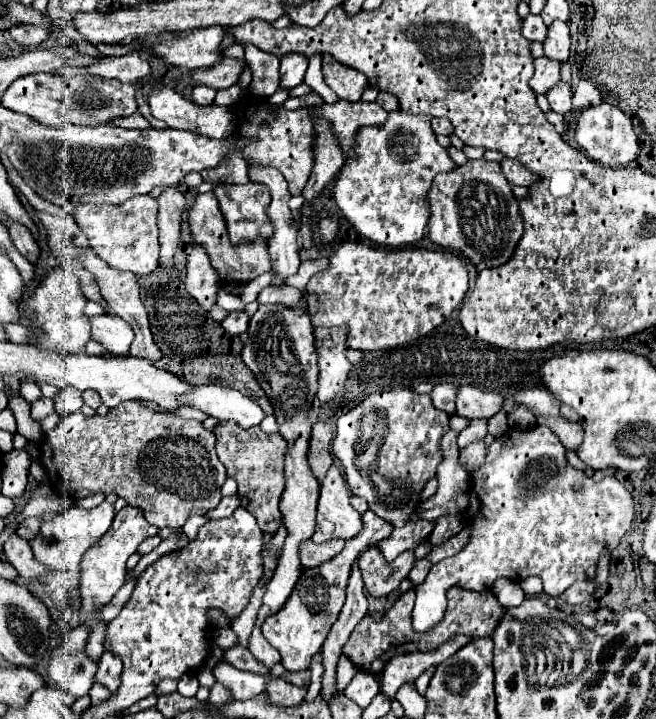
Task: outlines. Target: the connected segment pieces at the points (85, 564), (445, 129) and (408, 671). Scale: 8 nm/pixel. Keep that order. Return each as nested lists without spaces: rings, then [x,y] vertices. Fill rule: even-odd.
[[[126,505],[116,517],[114,523],[110,527],[110,531],[106,531],[106,535],[102,535],[102,541],[98,541],[94,547],[90,547],[80,563],[82,569],[82,579],[80,579],[80,609],[78,609],[79,625],[86,624],[91,628],[92,634],[86,643],[86,651],[90,657],[94,657],[98,661],[98,657],[104,651],[103,642],[106,631],[106,625],[99,620],[99,613],[102,607],[106,607],[106,603],[110,603],[110,599],[118,593],[118,589],[122,587],[122,583],[126,581],[126,559],[136,551],[136,547],[142,543],[142,539],[158,535],[158,529],[152,527],[142,511],[138,507]]]
[[[434,117],[432,119],[432,129],[434,129],[434,133],[436,135],[450,135],[452,133],[452,125],[450,125],[450,121],[448,119],[444,119],[444,117]]]
[[[458,635],[448,639],[442,647],[438,647],[438,651],[432,653],[404,653],[404,655],[396,655],[388,661],[384,673],[382,673],[382,693],[388,695],[390,699],[394,699],[398,687],[402,683],[408,681],[416,681],[418,675],[422,671],[426,671],[432,665],[442,663],[444,659],[448,659],[450,655],[454,655],[458,649],[462,649],[466,643],[470,643],[472,639],[466,635]]]

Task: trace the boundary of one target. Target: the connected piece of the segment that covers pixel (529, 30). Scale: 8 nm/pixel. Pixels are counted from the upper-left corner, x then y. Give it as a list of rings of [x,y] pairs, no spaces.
[[[528,13],[528,17],[522,19],[522,35],[526,39],[534,39],[534,41],[544,41],[546,37],[546,25],[542,23],[542,17],[540,15],[534,15],[534,13]]]

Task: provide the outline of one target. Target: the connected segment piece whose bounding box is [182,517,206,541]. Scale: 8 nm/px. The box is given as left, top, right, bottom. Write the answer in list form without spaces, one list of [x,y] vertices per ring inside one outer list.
[[[194,517],[194,519],[188,519],[186,521],[186,525],[182,527],[182,531],[188,535],[188,539],[192,541],[196,535],[198,535],[198,529],[202,527],[206,523],[206,519],[204,517]]]

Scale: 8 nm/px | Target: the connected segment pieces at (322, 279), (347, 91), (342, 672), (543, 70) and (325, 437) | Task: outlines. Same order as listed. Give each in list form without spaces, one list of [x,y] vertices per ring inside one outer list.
[[[342,243],[334,249],[334,253],[330,255],[330,267],[316,273],[310,279],[310,293],[306,295],[306,305],[308,305],[308,313],[312,317],[312,325],[314,327],[342,327],[348,325],[348,337],[346,343],[352,349],[360,349],[360,351],[378,351],[378,349],[392,349],[392,347],[400,347],[420,335],[430,333],[434,327],[438,327],[444,319],[450,317],[450,313],[464,301],[464,295],[468,291],[468,269],[462,261],[460,255],[452,253],[452,251],[428,251],[424,247],[400,247],[400,249],[388,249],[388,247],[370,247],[364,243]]]
[[[324,55],[322,73],[326,85],[346,101],[360,101],[360,95],[364,89],[368,89],[368,79],[360,71],[354,71],[352,67],[340,65],[332,55]]]
[[[340,655],[338,659],[338,671],[336,671],[336,683],[338,683],[338,689],[344,691],[348,687],[348,681],[356,675],[356,667],[352,665],[352,661],[346,657],[346,655]]]
[[[540,57],[533,60],[534,77],[530,79],[530,87],[534,93],[548,93],[550,87],[554,87],[561,81],[560,64],[548,57]]]
[[[316,421],[312,425],[312,435],[310,435],[310,447],[308,447],[308,465],[318,481],[324,479],[328,467],[334,463],[334,457],[330,455],[330,443],[332,443],[332,429]]]

